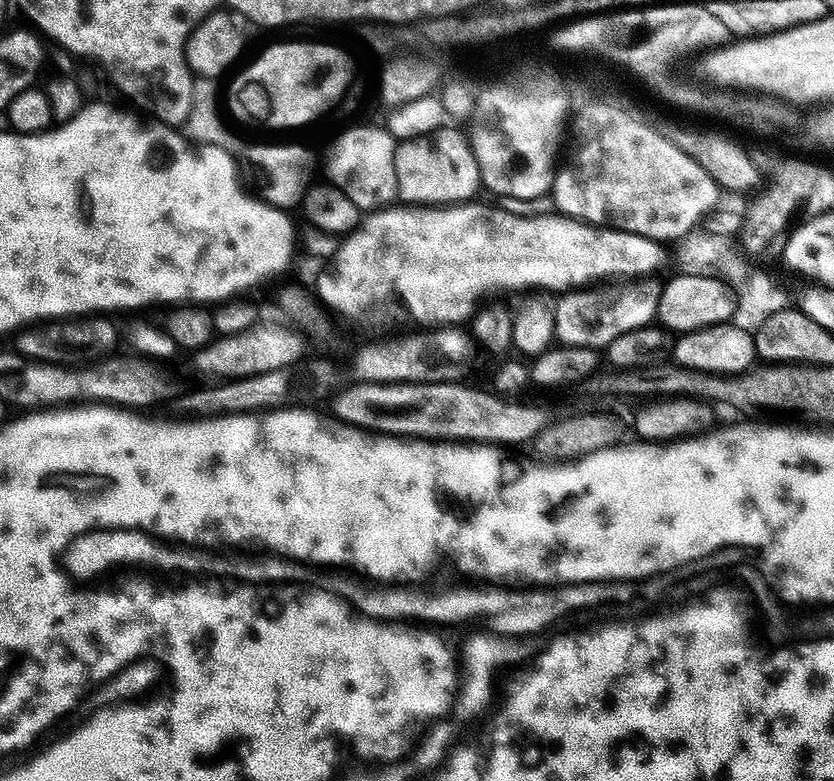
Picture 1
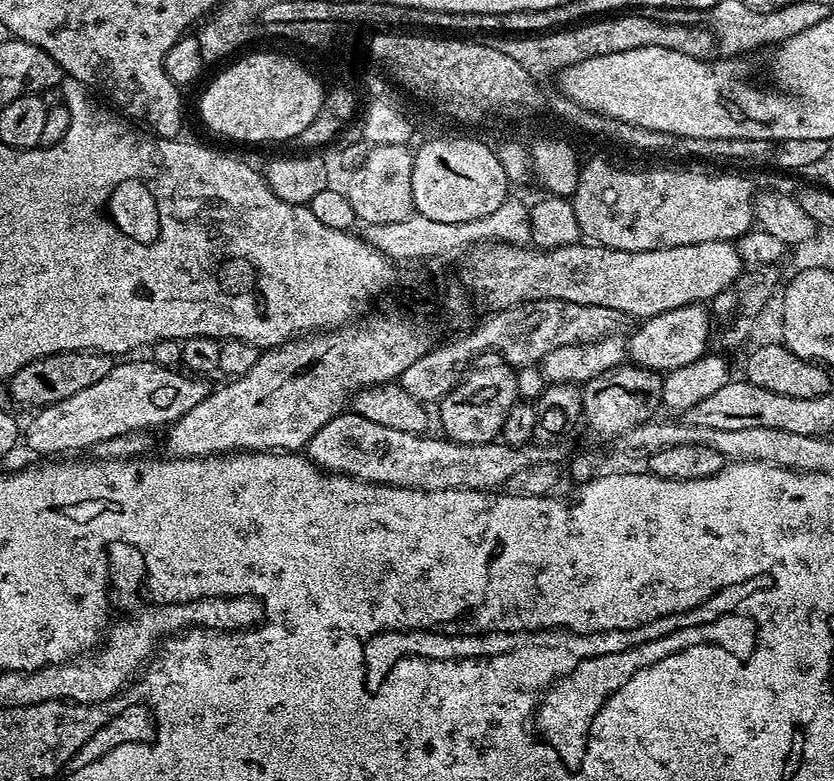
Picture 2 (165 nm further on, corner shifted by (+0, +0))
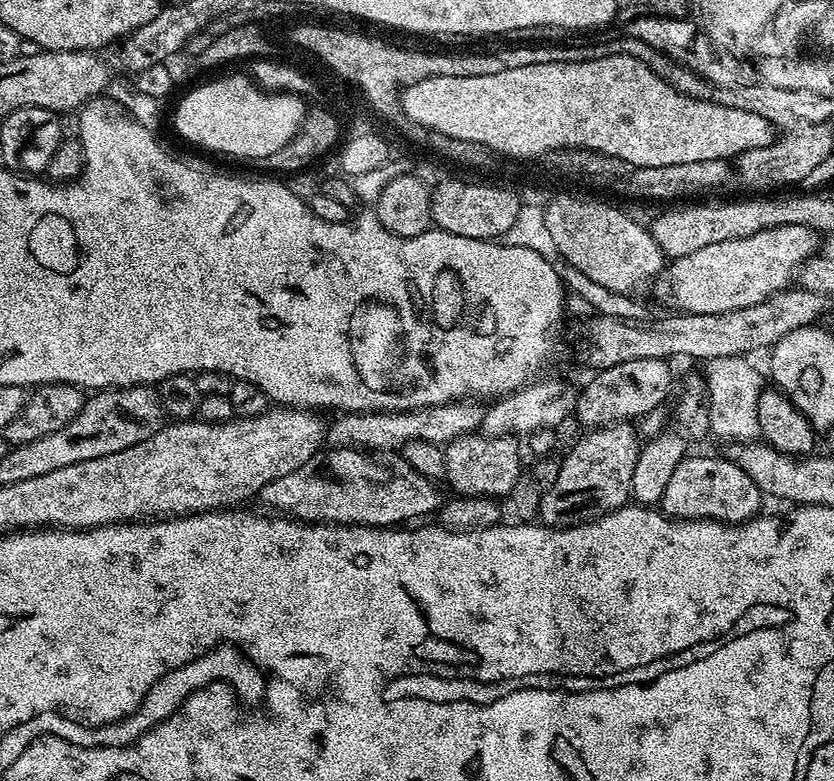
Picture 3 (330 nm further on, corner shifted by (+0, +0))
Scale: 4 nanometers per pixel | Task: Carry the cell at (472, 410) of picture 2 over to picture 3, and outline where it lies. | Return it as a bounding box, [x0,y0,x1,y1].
[443,434,522,498]

